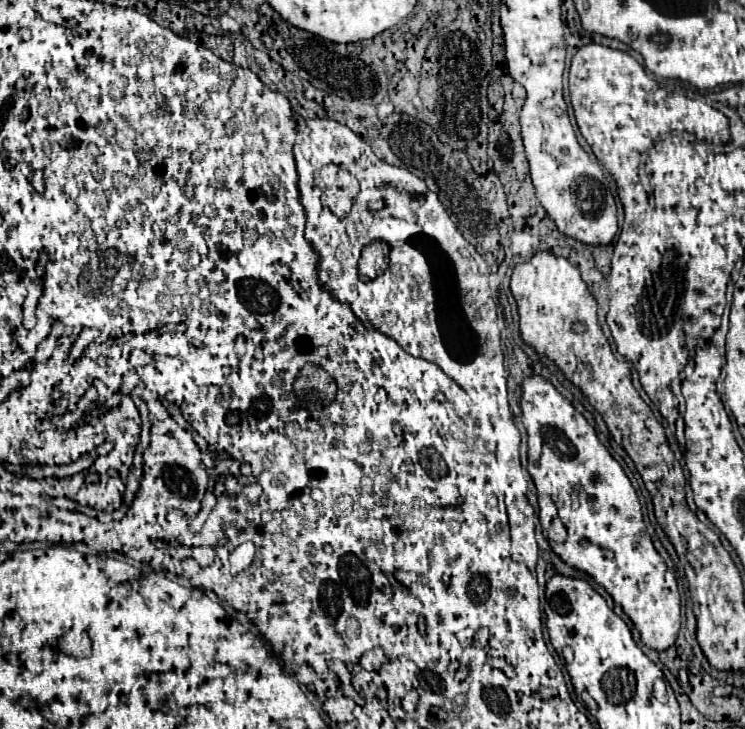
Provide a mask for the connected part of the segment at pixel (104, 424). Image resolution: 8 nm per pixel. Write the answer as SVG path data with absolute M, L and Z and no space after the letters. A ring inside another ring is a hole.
M123 395L122 398L119 406L106 412L102 417L99 416L97 419L92 420L91 425L94 427L92 430L109 430L109 441L112 440L114 443L114 448L110 453L125 453L125 449L129 445L131 451L129 451L127 459L132 460L136 445L139 442L141 419L133 400L129 400L131 396Z

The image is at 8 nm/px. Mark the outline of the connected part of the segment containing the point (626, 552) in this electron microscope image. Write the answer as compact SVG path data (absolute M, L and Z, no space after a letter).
M531 375L523 381L521 395L521 421L527 429L529 437L529 465L527 471L537 487L539 497L539 519L543 525L543 535L551 527L553 517L561 517L569 537L561 545L551 545L553 551L571 567L589 573L605 591L613 597L617 605L629 615L633 625L641 633L641 641L655 649L669 649L681 627L680 594L677 589L675 575L667 569L663 557L655 551L653 541L645 529L641 505L637 493L621 469L621 465L611 457L607 447L599 441L595 429L587 423L587 419L565 399L555 385L545 381L541 375Z

